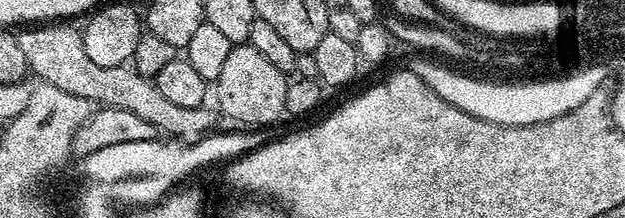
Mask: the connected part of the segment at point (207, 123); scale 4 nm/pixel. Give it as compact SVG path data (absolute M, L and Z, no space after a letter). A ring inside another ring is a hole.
M51 21L22 28L17 34L21 51L24 52L28 70L35 73L44 84L55 86L71 95L89 98L108 108L133 111L149 122L156 131L171 139L195 142L206 137L216 128L214 108L177 107L161 96L154 82L141 76L130 66L105 69L96 65L86 54L82 32L63 21Z

